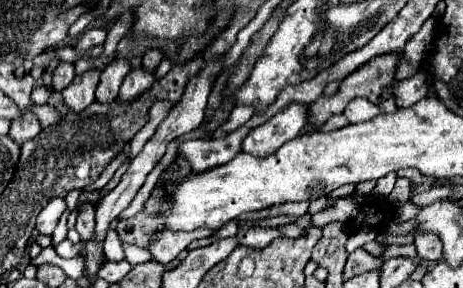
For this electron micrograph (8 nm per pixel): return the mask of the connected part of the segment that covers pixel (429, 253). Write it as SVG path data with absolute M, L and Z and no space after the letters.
M417 234L415 248L417 248L417 256L421 260L437 262L443 256L443 242L439 242L439 236L435 236L435 234Z

